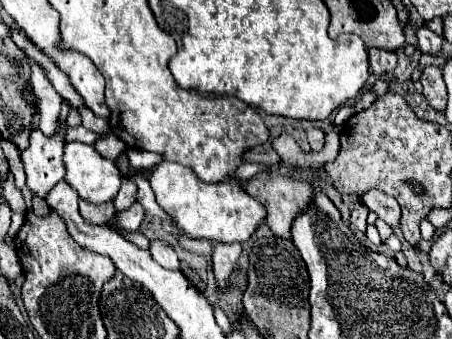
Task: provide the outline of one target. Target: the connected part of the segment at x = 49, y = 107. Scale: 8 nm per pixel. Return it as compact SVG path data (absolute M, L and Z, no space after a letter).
M31 63L31 87L35 97L39 97L39 125L37 129L45 135L57 135L59 111L63 99L57 95L53 85L47 81L43 69L37 63Z

